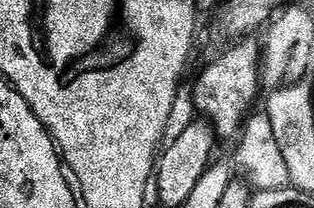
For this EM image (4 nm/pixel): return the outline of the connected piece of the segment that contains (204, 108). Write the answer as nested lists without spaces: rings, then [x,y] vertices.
[[[240,39],[235,42],[233,49],[225,51],[221,57],[216,57],[201,73],[200,78],[196,81],[196,90],[193,91],[192,97],[196,100],[196,109],[201,118],[207,120],[212,126],[212,130],[216,132],[217,138],[221,142],[239,138],[241,130],[245,126],[254,107],[252,104],[260,97],[260,89],[262,90],[262,45],[256,39]]]

